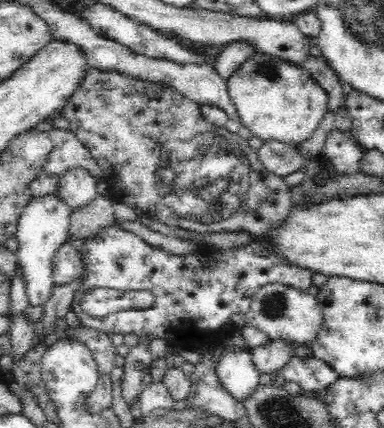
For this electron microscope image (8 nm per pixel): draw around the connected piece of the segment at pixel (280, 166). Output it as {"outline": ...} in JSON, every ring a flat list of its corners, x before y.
{"outline":[[277,140,264,142,257,149,257,154,265,168,277,176,289,176,297,170,302,170,305,166,305,157,301,155,297,147]]}

